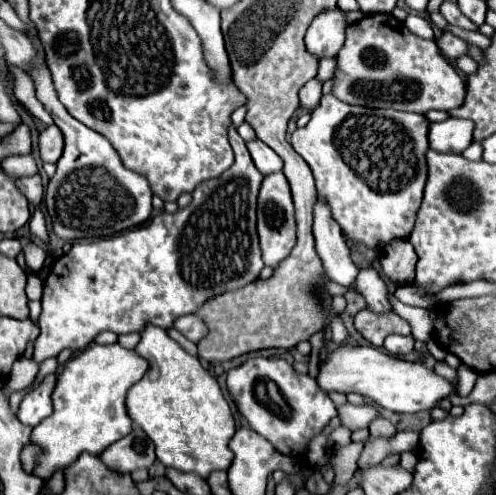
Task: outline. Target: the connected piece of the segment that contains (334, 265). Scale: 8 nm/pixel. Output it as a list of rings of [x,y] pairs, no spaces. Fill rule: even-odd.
[[[318,195],[315,203],[313,236],[317,254],[323,260],[323,268],[329,280],[345,288],[351,288],[357,278],[355,262],[351,260],[351,254],[343,242],[340,226],[331,218],[329,208]]]

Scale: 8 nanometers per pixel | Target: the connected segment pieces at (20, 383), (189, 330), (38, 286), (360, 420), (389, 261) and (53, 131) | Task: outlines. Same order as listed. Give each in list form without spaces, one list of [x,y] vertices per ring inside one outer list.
[[[19,358],[19,360],[13,364],[13,370],[11,370],[11,374],[9,374],[7,382],[5,382],[5,388],[3,388],[5,398],[9,398],[9,396],[11,396],[13,392],[17,392],[17,390],[27,388],[27,386],[33,382],[37,370],[39,370],[39,364],[37,364],[35,360]]]
[[[185,314],[179,316],[173,324],[175,330],[179,330],[185,338],[189,338],[191,342],[199,342],[205,334],[207,334],[207,326],[203,324],[201,318],[197,318],[195,314]]]
[[[27,276],[27,296],[29,300],[41,300],[41,290],[43,290],[43,280],[37,276]]]
[[[345,404],[339,408],[339,418],[341,418],[343,426],[347,426],[351,430],[359,430],[359,428],[369,426],[369,422],[377,416],[379,416],[379,410],[373,408],[371,404],[363,404],[363,406]]]
[[[395,239],[381,250],[381,272],[395,284],[411,284],[415,274],[417,254],[407,239]]]
[[[53,124],[39,132],[39,156],[43,162],[57,162],[63,152],[63,136],[61,130]]]

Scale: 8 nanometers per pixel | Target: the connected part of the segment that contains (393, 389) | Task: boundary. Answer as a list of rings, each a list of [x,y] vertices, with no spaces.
[[[341,344],[337,350],[319,366],[317,384],[323,392],[341,392],[341,394],[361,394],[363,398],[375,402],[381,408],[395,412],[419,412],[433,408],[439,400],[455,392],[455,386],[445,378],[437,376],[433,370],[425,368],[421,362],[405,362],[385,354],[373,346],[353,346]]]

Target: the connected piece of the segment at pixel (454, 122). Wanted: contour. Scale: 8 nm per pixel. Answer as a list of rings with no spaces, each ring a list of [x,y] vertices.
[[[449,118],[429,126],[429,146],[437,152],[461,154],[473,142],[475,124],[467,118]]]

